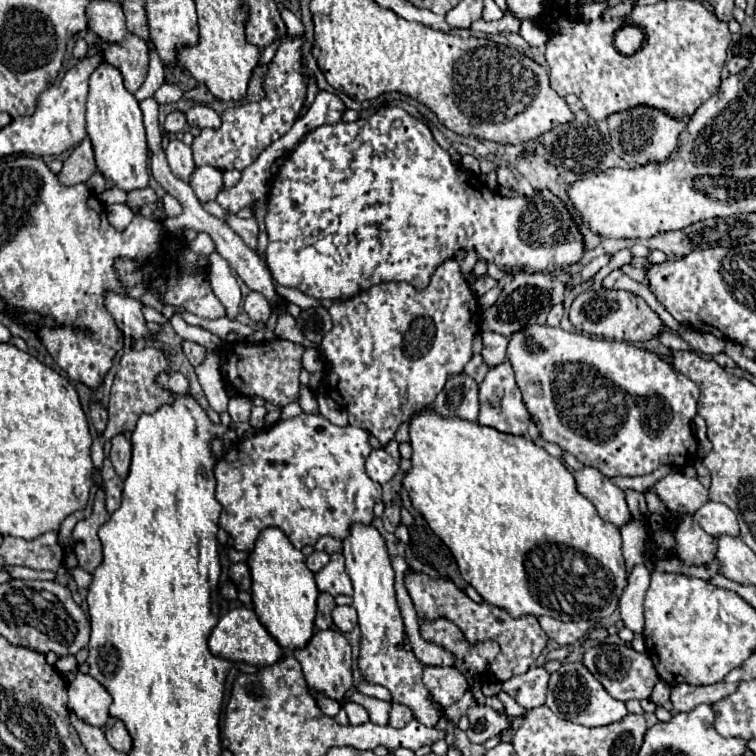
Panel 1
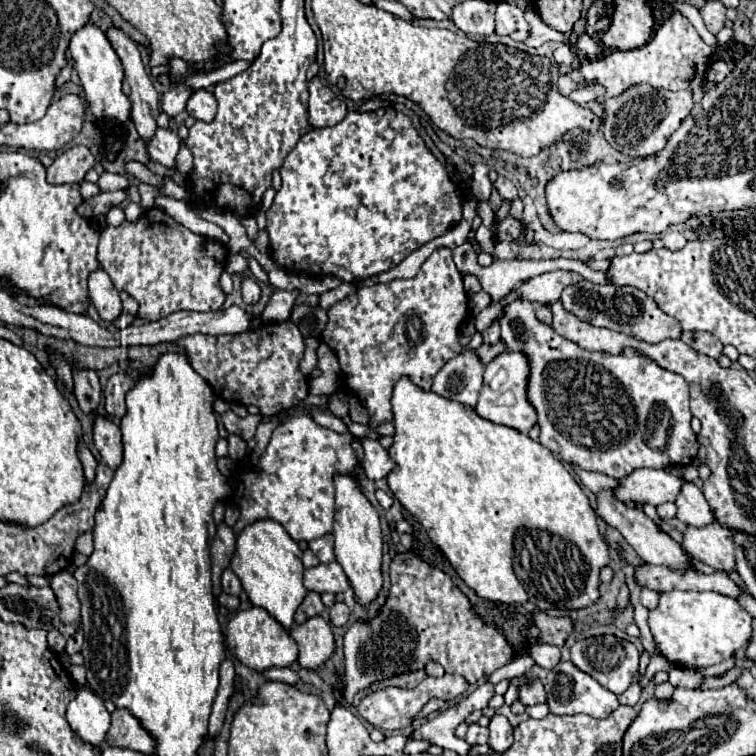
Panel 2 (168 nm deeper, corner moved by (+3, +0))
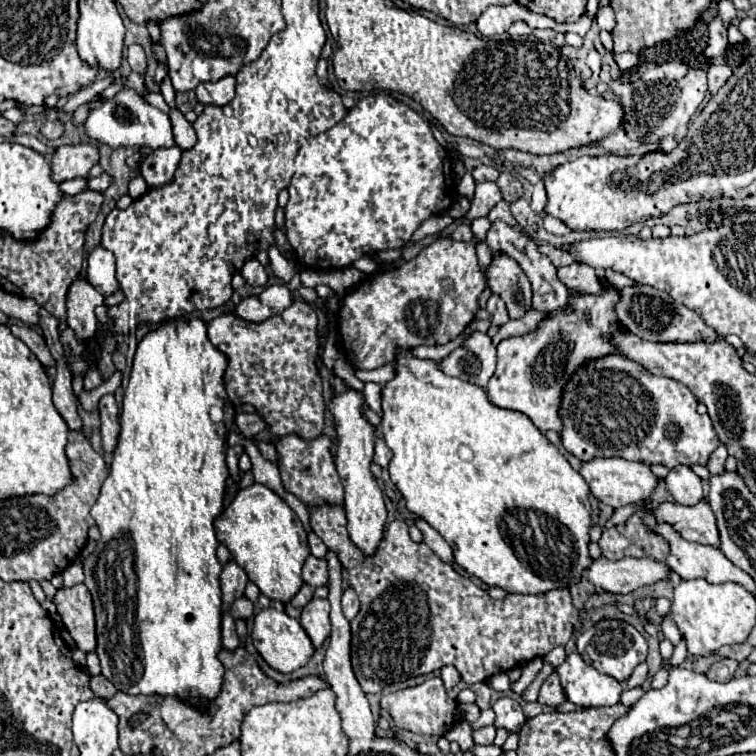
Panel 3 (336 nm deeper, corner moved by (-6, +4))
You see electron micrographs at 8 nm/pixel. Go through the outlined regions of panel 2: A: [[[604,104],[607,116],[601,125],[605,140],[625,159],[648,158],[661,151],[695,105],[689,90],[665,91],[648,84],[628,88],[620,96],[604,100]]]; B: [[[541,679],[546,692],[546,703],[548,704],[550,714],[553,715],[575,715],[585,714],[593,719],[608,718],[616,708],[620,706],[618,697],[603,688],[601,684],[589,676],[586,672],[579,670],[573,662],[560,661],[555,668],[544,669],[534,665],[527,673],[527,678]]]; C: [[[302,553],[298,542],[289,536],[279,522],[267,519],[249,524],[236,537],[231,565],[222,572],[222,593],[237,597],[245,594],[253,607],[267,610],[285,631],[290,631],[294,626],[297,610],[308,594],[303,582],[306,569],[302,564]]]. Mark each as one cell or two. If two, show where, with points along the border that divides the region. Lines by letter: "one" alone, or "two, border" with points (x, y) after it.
A: one
B: one
C: two, border (230, 567), (240, 579), (243, 593)

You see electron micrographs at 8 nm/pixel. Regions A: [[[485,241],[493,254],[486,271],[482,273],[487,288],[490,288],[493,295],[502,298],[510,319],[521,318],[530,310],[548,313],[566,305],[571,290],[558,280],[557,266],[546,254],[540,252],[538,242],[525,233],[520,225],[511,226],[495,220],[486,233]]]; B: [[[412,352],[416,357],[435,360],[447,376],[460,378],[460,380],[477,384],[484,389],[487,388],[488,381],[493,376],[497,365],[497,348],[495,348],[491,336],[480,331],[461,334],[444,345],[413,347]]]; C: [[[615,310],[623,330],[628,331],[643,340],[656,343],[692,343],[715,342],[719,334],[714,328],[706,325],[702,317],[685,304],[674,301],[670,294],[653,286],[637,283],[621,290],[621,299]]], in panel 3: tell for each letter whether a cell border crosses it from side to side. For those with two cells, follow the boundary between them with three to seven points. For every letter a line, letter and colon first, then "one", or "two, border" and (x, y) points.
A: two, border (493, 253), (496, 251), (504, 252), (511, 256), (520, 266), (531, 287), (531, 309)
B: two, border (464, 334), (461, 342), (438, 362)
C: one

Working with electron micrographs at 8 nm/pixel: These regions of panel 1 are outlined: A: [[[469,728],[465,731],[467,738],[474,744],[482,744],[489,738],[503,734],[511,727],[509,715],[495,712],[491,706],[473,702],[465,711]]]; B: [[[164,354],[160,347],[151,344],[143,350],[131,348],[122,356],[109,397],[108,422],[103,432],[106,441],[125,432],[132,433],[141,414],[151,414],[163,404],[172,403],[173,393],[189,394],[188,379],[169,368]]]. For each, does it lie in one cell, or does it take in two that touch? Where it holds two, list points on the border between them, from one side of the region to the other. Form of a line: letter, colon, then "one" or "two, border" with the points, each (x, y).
A: one
B: two, border (171, 370), (161, 371), (154, 378), (157, 383), (173, 392)

